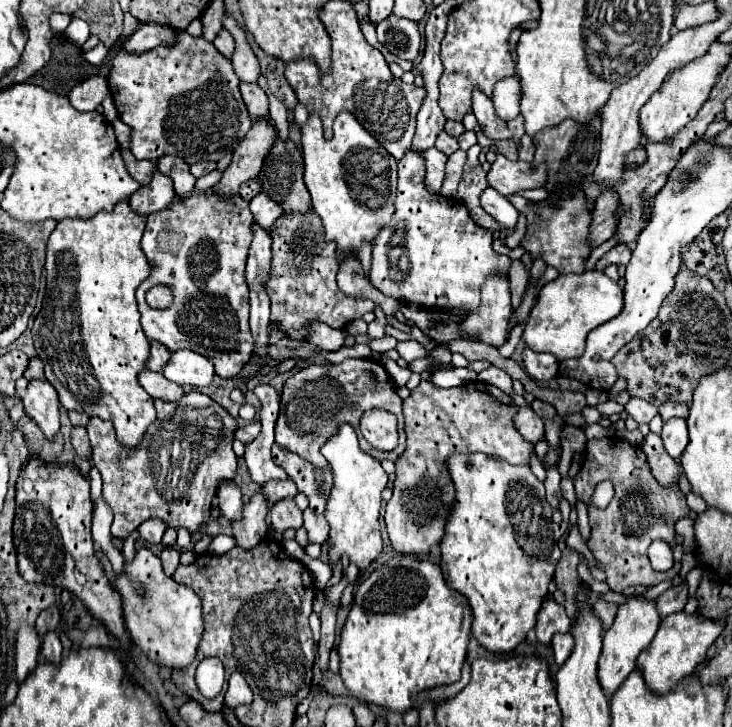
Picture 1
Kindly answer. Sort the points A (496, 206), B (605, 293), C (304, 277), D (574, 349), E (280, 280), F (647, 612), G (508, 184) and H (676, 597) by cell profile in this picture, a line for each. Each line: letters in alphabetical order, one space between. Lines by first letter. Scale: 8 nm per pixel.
A
B D
C E
F
G
H

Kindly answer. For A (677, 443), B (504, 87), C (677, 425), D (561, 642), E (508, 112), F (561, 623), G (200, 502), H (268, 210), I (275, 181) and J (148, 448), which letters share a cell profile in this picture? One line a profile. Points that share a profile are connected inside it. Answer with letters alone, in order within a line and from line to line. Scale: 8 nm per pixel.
A C
B E
D
F
G J
H
I

